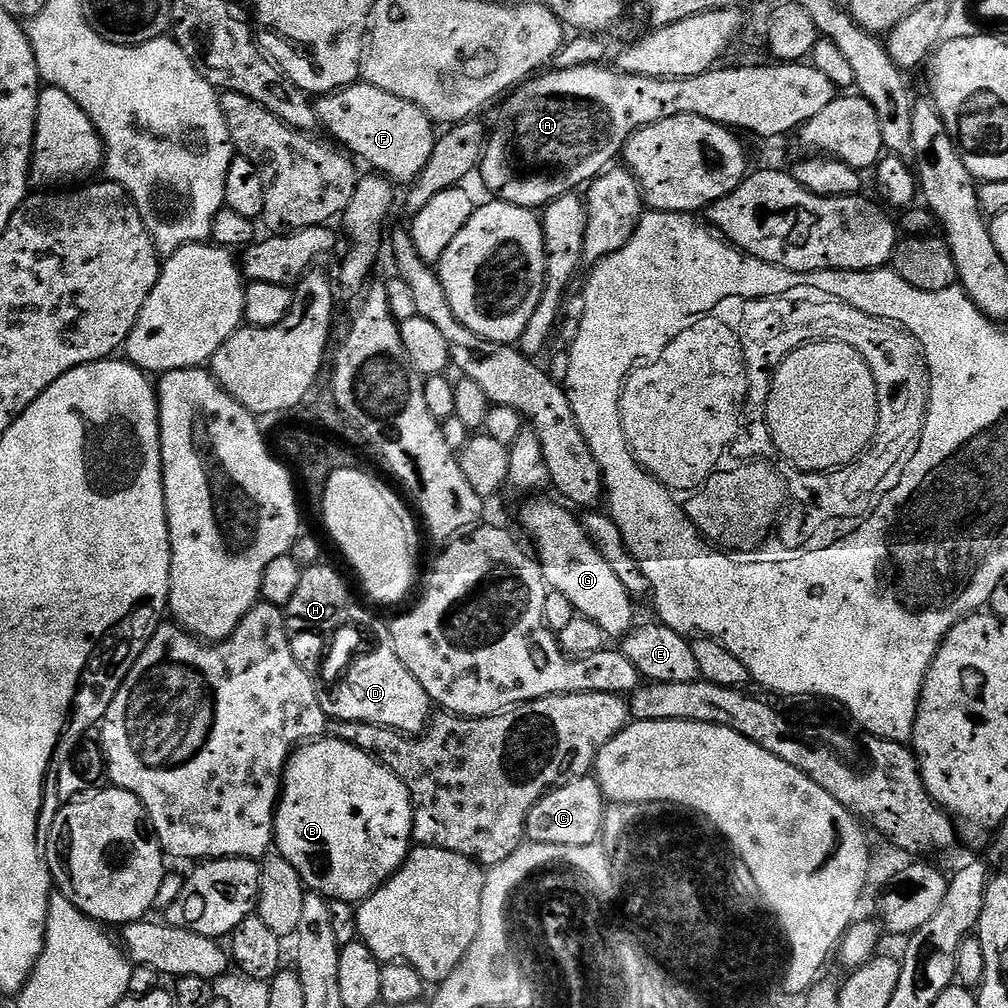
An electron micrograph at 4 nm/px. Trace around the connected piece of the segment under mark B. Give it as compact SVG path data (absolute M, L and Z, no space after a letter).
M317 738L311 742L305 742L288 758L284 765L284 778L280 789L280 802L276 805L276 830L274 833L274 848L279 856L286 858L294 870L302 878L305 889L309 893L327 898L329 901L341 900L350 905L356 906L373 895L378 889L384 886L388 877L396 871L404 862L404 857L408 855L413 847L412 839L412 799L406 790L406 786L385 766L380 763L370 752L363 752L349 740L339 738Z

